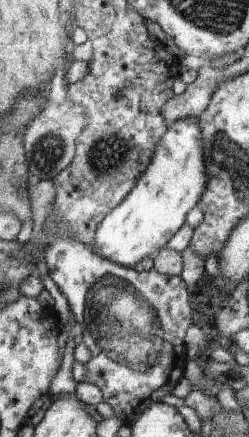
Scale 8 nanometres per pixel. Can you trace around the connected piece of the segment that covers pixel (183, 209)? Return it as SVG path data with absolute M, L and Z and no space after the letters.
M186 117L186 119L172 122L170 129L166 131L166 135L162 137L162 141L156 147L152 163L148 165L148 169L144 171L144 175L140 177L131 194L100 223L96 234L96 243L92 246L95 251L100 253L102 257L108 257L114 263L135 267L136 263L142 259L146 259L150 255L155 256L162 250L166 243L180 231L180 227L186 223L188 212L196 207L204 197L204 191L208 187L206 154L201 118Z

